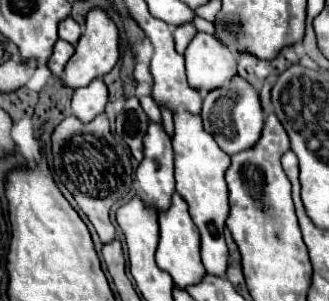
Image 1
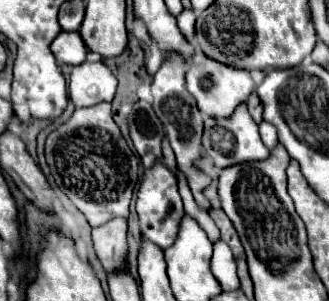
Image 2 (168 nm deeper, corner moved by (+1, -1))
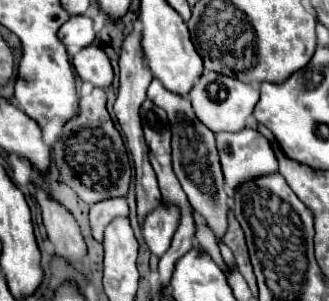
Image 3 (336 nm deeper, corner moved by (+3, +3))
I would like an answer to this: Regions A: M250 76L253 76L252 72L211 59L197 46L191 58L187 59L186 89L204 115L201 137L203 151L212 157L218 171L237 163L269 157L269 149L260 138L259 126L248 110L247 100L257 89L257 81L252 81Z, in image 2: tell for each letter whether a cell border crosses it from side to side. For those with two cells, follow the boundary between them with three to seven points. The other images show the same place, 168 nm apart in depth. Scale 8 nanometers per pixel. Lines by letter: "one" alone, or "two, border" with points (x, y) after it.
A: two, border (246, 102), (240, 102), (228, 115), (209, 115), (204, 117)

